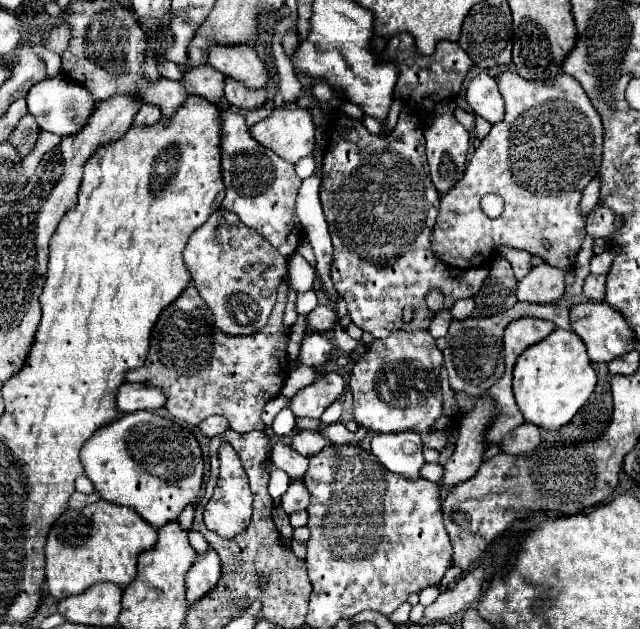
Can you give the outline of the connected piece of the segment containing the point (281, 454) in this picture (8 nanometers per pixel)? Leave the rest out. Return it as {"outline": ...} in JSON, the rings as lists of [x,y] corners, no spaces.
{"outline":[[[278,441],[274,447],[272,447],[272,461],[276,467],[284,469],[290,479],[302,479],[306,469],[308,469],[308,457],[292,451],[290,445],[286,445],[284,441]]]}

